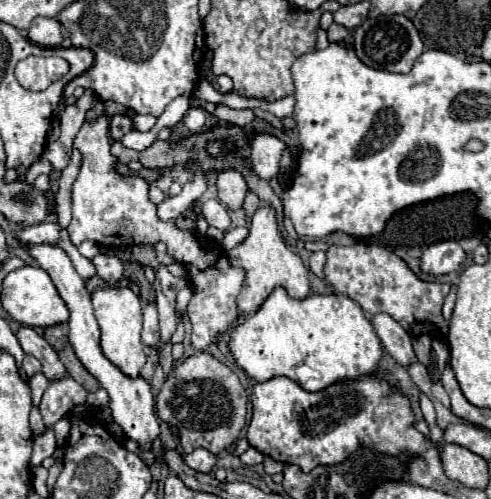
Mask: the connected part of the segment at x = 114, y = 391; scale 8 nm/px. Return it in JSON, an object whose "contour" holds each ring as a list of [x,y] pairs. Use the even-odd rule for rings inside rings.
{"contour":[[[33,245],[29,247],[29,253],[37,259],[37,263],[49,273],[53,279],[53,285],[57,287],[61,299],[65,301],[69,309],[69,343],[73,345],[73,351],[77,359],[83,363],[83,367],[99,381],[99,385],[109,393],[109,409],[115,423],[119,423],[129,439],[135,439],[141,445],[139,457],[151,465],[155,461],[153,451],[149,451],[151,441],[159,435],[159,421],[155,415],[155,401],[149,383],[143,377],[125,377],[121,369],[117,369],[103,353],[99,345],[99,325],[93,315],[91,305],[91,293],[85,289],[85,281],[75,271],[71,259],[63,249],[55,249],[55,245]]]}

